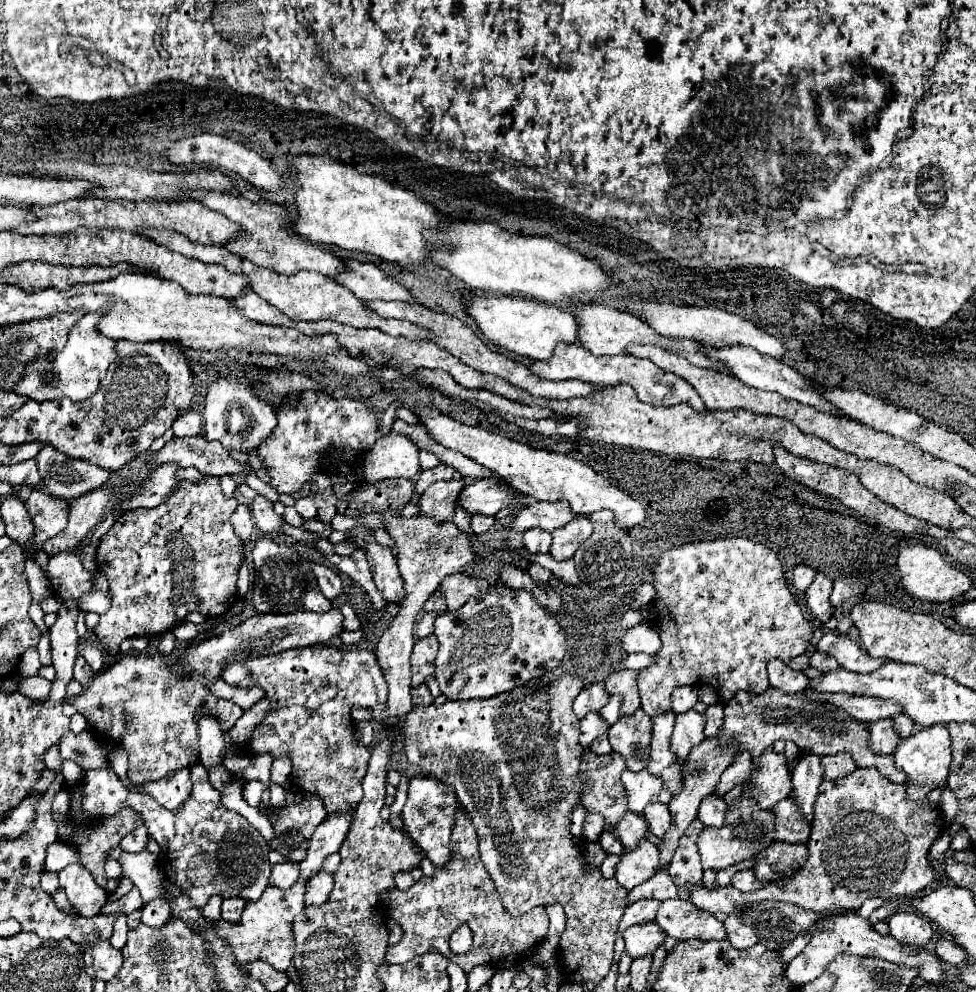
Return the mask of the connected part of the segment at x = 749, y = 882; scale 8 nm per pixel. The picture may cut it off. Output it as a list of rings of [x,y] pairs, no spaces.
[[[740,870],[732,876],[732,882],[730,882],[736,890],[740,892],[754,892],[754,890],[760,890],[764,884],[762,880],[756,878],[754,870]]]

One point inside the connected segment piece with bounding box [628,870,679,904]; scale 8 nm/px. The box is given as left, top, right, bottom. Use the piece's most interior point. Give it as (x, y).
(661, 886)

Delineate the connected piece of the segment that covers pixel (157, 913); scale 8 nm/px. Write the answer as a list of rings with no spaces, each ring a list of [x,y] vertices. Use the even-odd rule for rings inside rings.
[[[164,898],[152,900],[142,908],[142,922],[150,928],[162,930],[162,926],[166,926],[166,922],[170,922],[172,914],[170,914],[170,904]]]

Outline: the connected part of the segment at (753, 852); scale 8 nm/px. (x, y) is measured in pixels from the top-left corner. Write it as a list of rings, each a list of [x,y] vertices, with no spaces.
[[[742,784],[742,796],[734,808],[726,810],[726,822],[722,828],[704,828],[698,838],[698,850],[704,870],[724,870],[728,866],[740,864],[742,860],[758,856],[774,842],[774,814],[772,810],[762,810],[754,798],[746,798],[746,784]]]

